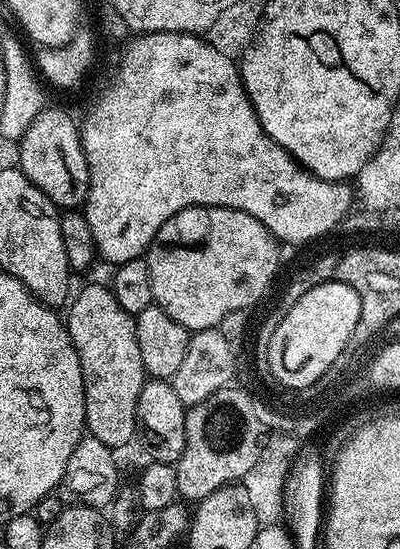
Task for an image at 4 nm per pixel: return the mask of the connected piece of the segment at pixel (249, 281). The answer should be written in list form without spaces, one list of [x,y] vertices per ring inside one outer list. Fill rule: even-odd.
[[[229,207],[182,209],[158,229],[146,252],[152,302],[189,333],[219,328],[226,313],[247,312],[269,294],[268,286],[280,267],[279,249],[266,225],[254,217],[245,218],[241,211]]]

